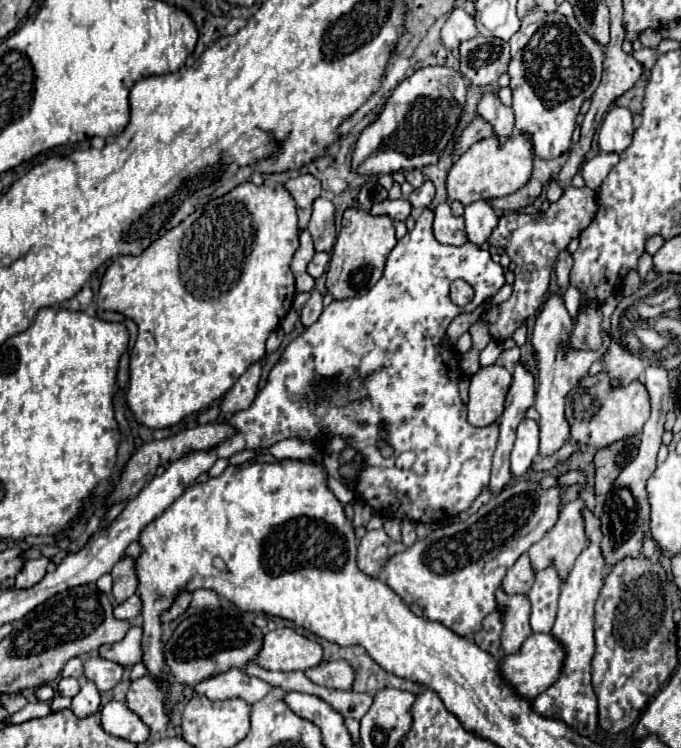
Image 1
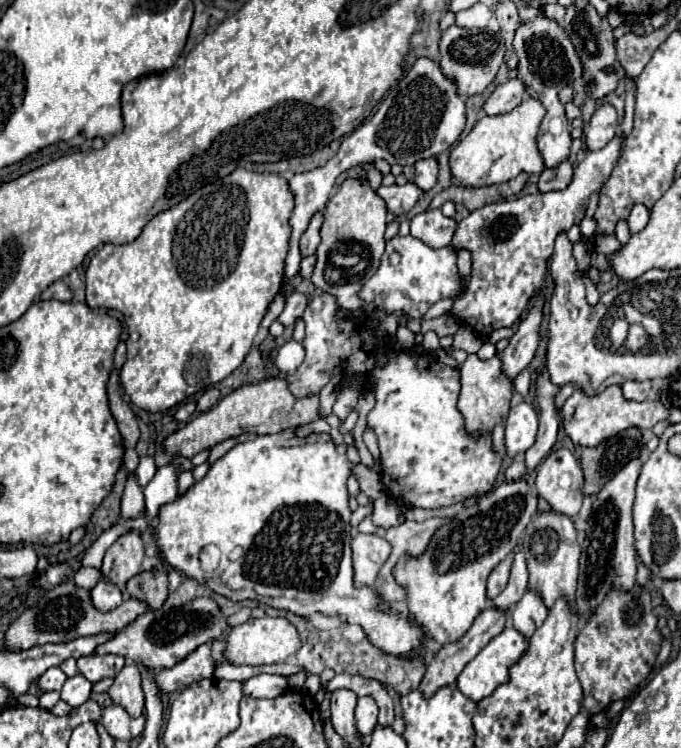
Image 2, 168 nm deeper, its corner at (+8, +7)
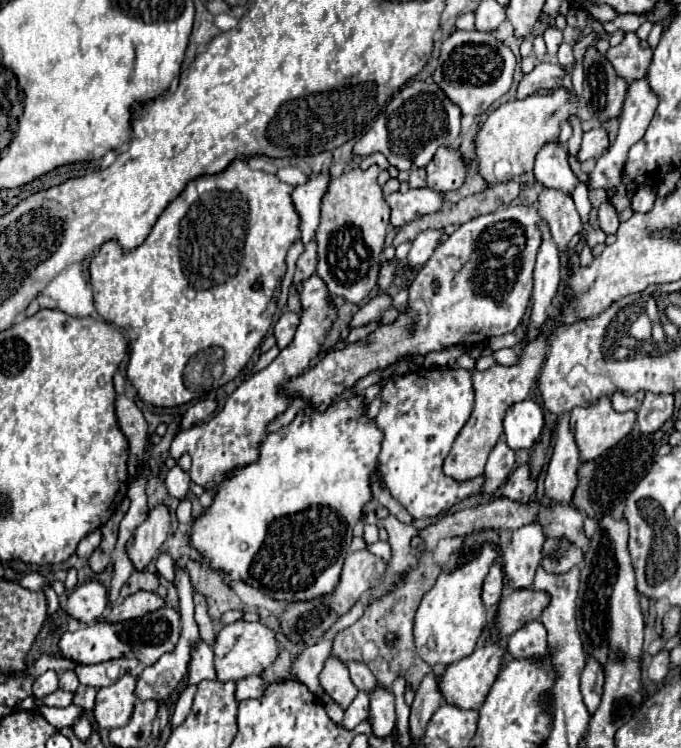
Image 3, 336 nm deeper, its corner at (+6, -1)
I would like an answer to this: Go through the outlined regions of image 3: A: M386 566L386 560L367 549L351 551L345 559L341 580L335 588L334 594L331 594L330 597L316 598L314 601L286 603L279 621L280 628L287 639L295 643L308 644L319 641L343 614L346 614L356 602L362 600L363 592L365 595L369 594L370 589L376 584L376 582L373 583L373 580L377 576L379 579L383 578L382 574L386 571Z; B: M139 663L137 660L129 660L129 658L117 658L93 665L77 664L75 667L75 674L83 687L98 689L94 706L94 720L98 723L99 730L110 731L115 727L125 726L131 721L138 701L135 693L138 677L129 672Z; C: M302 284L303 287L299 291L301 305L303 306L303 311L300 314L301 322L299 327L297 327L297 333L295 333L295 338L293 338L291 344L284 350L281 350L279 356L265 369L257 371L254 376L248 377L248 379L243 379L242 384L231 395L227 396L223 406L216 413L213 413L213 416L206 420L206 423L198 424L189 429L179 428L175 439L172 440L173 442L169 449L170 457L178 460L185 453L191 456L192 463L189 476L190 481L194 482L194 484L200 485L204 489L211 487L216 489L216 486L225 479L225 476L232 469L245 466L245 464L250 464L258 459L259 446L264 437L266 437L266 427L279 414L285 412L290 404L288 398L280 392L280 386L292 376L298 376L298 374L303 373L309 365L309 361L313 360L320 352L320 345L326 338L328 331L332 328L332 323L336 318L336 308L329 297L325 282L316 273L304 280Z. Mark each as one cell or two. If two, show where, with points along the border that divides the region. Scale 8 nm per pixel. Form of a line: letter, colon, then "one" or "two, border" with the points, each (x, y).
A: one
B: two, border (128, 673), (125, 673), (113, 683), (98, 689)
C: one

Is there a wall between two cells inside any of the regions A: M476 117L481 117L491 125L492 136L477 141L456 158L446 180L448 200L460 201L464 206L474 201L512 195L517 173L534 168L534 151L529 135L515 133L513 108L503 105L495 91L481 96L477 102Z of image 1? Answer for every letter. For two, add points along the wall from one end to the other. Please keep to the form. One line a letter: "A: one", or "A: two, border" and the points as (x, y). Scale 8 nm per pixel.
A: two, border (515, 133), (501, 145), (492, 136)

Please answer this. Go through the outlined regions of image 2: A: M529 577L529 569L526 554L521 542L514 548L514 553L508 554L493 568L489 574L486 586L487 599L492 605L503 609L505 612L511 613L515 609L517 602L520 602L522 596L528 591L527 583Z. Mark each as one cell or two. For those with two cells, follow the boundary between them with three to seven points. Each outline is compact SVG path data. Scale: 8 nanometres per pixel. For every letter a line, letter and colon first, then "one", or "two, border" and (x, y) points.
A: two, border (514, 553), (506, 584), (490, 601)

